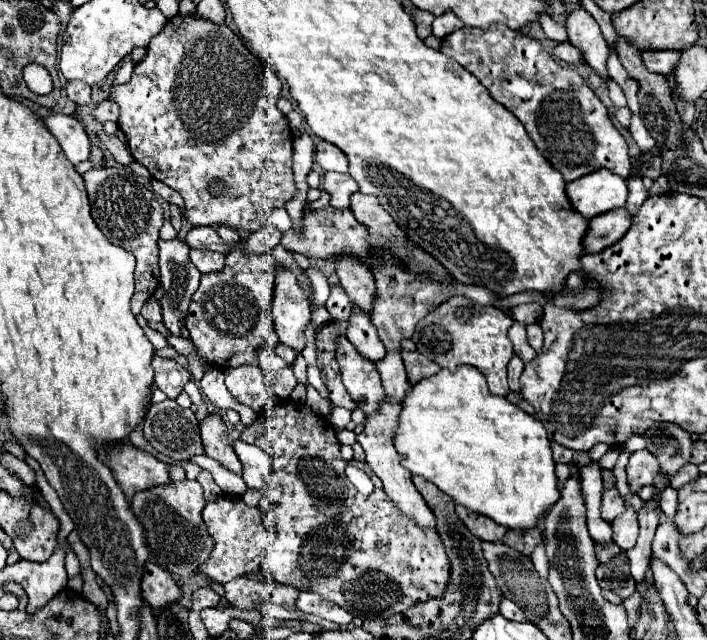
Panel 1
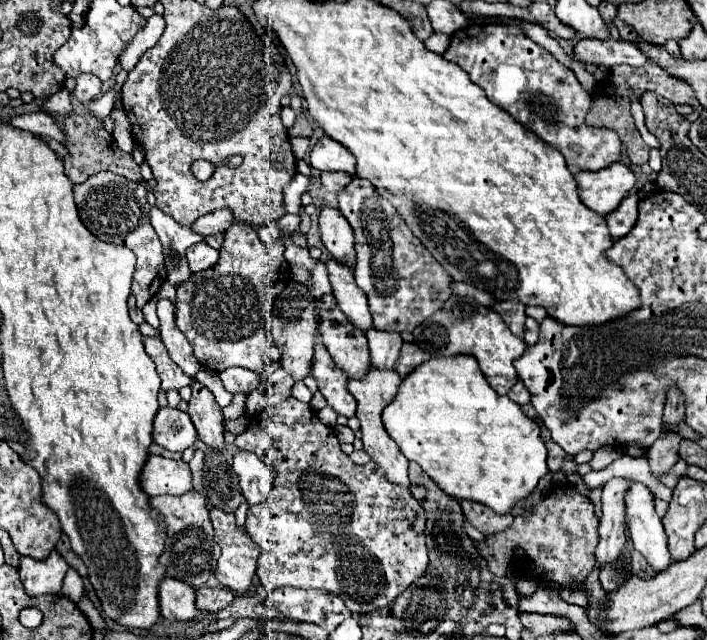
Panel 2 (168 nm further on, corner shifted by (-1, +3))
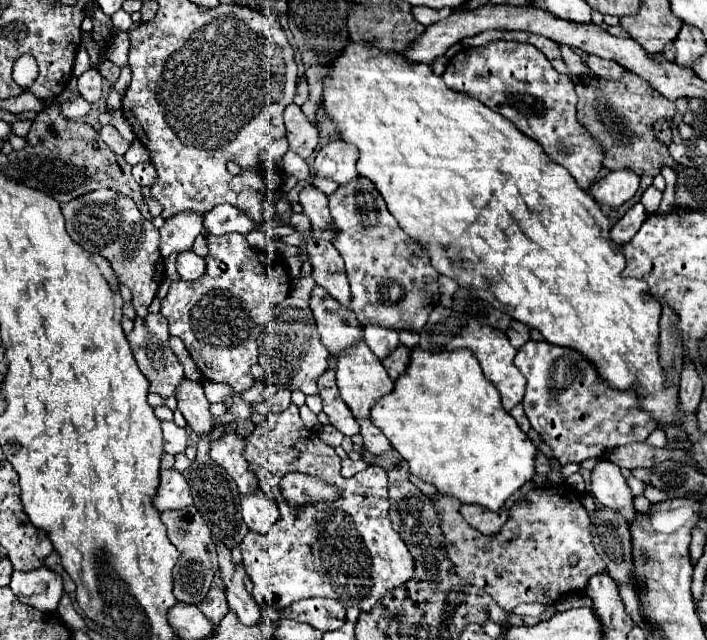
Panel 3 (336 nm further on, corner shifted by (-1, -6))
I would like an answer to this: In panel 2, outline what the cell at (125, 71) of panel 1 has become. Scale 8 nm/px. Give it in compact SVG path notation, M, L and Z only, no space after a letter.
M110 87L98 101L90 101L88 103L88 109L102 121L110 115L110 111L114 109L114 103L116 103L116 97L118 97L118 91L114 87Z

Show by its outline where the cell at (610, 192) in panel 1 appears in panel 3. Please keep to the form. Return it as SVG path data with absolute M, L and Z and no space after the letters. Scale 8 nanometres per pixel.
M616 170L608 172L604 178L594 182L590 194L594 196L596 202L618 208L638 192L638 186L640 186L638 174L634 174L632 170Z

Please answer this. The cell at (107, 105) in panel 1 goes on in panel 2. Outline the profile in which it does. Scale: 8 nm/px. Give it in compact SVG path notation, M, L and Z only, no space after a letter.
M114 109L110 113L110 117L114 121L114 139L116 139L118 147L126 153L132 153L134 151L134 139L130 135L130 123L128 123L124 109Z

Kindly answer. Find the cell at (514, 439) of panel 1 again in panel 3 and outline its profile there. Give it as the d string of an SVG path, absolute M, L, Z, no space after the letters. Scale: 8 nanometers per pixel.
M418 346L412 348L402 378L394 382L390 394L374 402L370 420L402 454L414 476L464 504L500 510L508 496L536 474L536 446L502 408L500 392L486 380L470 350L426 352Z

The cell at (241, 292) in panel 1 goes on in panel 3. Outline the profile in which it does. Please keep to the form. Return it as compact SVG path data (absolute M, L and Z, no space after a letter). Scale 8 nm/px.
M204 232L204 236L208 244L204 274L194 282L174 282L168 296L160 302L160 312L170 322L170 334L178 336L184 342L204 378L228 384L234 392L242 392L246 390L246 386L250 386L250 382L254 382L250 368L258 362L256 338L272 320L272 310L278 306L278 302L282 302L290 294L290 276L286 274L282 262L266 262L266 266L262 266L258 252L248 246L244 234L232 232L224 236L212 236Z

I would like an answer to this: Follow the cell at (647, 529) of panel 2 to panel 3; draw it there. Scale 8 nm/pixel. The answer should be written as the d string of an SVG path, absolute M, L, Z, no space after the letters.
M598 460L592 470L592 492L600 504L610 506L614 512L620 512L628 522L636 518L636 510L632 506L632 492L620 474L620 468L610 460Z

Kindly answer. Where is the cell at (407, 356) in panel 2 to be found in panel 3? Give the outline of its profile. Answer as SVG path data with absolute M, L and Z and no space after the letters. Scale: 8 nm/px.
M398 344L398 348L396 348L392 354L388 354L386 358L382 358L382 366L386 368L388 376L390 376L392 380L396 380L396 378L406 370L408 360L410 360L410 350L408 350L406 346Z

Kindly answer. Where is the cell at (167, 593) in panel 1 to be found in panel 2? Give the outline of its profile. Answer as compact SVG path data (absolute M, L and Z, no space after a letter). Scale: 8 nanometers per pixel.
M164 577L158 585L160 613L170 621L188 621L196 617L196 591L174 577Z

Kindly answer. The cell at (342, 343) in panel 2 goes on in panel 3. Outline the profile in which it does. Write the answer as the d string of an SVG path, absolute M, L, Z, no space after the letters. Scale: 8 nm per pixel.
M314 286L310 302L308 302L322 344L330 350L330 354L338 354L344 348L350 348L356 338L362 334L362 326L354 318L354 312L346 306L338 304L322 286Z

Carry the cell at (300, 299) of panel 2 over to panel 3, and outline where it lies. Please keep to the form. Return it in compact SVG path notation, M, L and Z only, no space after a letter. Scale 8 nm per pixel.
M288 296L276 306L274 320L258 336L258 364L264 368L266 384L274 384L276 388L286 388L290 392L302 390L304 394L318 394L316 380L330 368L330 352L320 342L314 318L308 308L310 306L304 300Z

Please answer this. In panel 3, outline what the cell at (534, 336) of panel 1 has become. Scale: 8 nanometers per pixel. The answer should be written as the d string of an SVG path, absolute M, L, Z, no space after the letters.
M512 320L508 330L506 330L506 336L508 336L508 340L514 348L520 348L528 340L528 332L530 330L526 328L526 324L520 324L518 320Z

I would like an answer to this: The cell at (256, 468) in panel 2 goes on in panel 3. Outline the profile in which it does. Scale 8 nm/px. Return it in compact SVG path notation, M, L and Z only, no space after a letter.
M258 490L256 494L242 498L242 518L252 532L268 534L278 522L278 516L278 506L272 500L268 500L266 492Z

